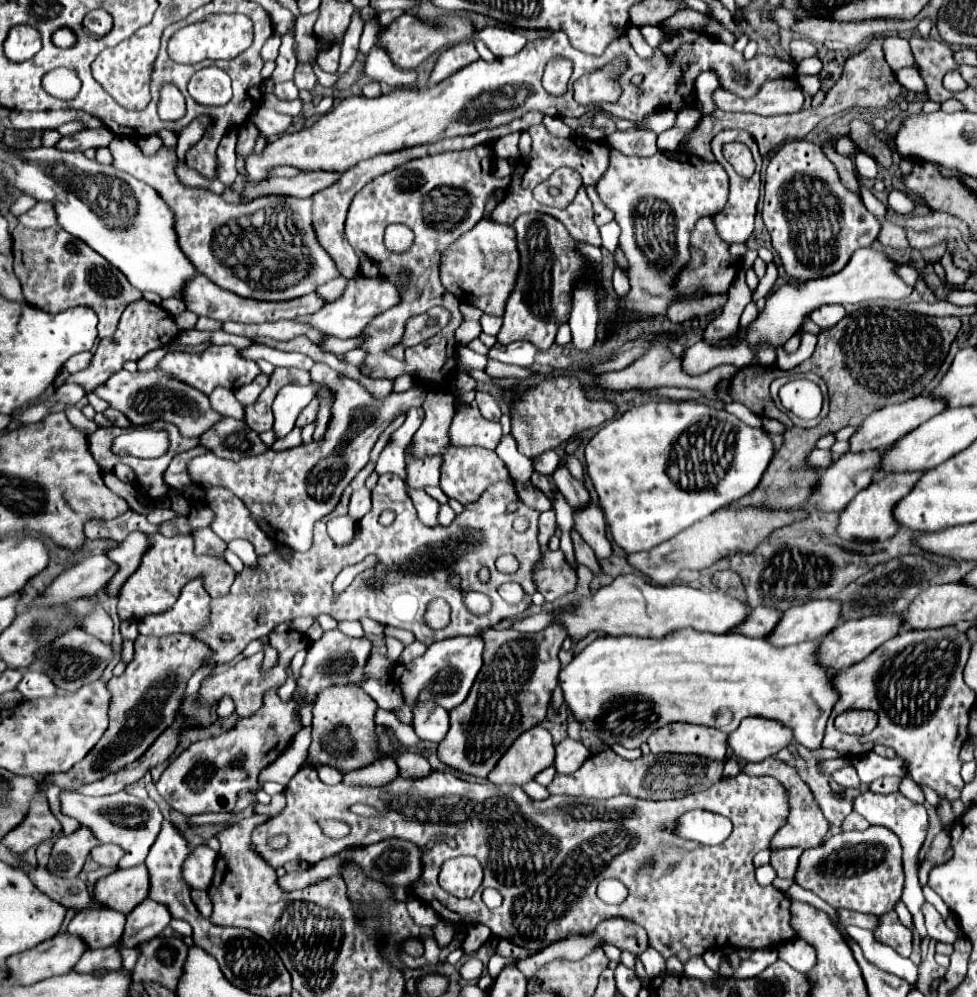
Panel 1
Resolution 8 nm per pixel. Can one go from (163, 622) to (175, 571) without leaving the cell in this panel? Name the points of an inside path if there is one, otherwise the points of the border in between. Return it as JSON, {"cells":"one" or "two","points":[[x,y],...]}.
{"cells":"two","points":[[136,620],[143,619],[146,615],[169,611],[178,602],[182,589],[197,576],[203,578],[207,591],[214,597]]}

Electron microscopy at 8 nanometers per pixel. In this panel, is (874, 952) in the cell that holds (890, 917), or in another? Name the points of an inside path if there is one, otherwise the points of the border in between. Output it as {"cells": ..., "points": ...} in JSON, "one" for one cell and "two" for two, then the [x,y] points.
{"cells":"two","points":[[873,932],[877,942],[892,947],[898,955],[904,958],[909,957]]}

